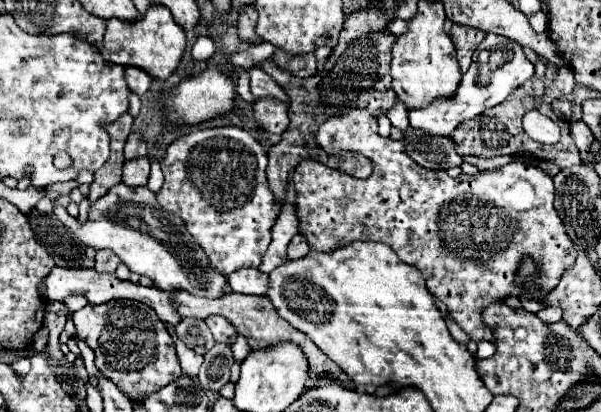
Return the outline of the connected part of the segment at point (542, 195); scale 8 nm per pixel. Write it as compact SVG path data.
M349 109L337 117L327 119L317 135L317 145L325 153L353 151L373 163L373 173L365 181L339 173L325 167L315 159L301 161L293 171L293 185L297 191L295 215L299 219L299 233L307 239L313 251L331 253L339 247L345 247L353 241L379 241L389 245L401 261L417 267L433 297L443 301L449 309L449 315L457 325L475 341L495 343L493 331L483 323L481 313L493 303L501 303L507 297L523 295L523 281L517 279L519 265L525 257L531 257L539 267L539 277L533 281L543 293L555 289L565 271L575 265L577 249L565 233L565 227L553 207L555 189L553 181L539 167L513 161L501 169L481 171L471 179L449 177L445 171L427 171L405 155L405 143L383 139L377 135L377 119L365 109Z

